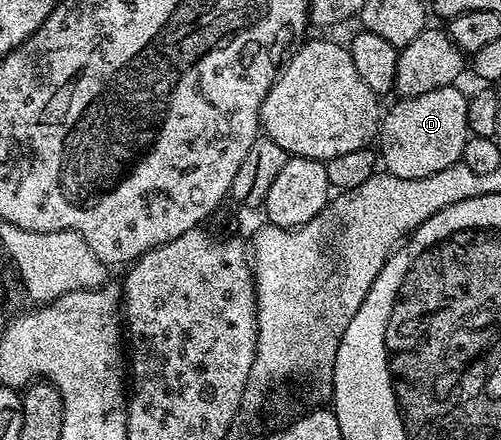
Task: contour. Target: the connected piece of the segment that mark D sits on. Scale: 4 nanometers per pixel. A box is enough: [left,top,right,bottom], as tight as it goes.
[379,85,471,178]

